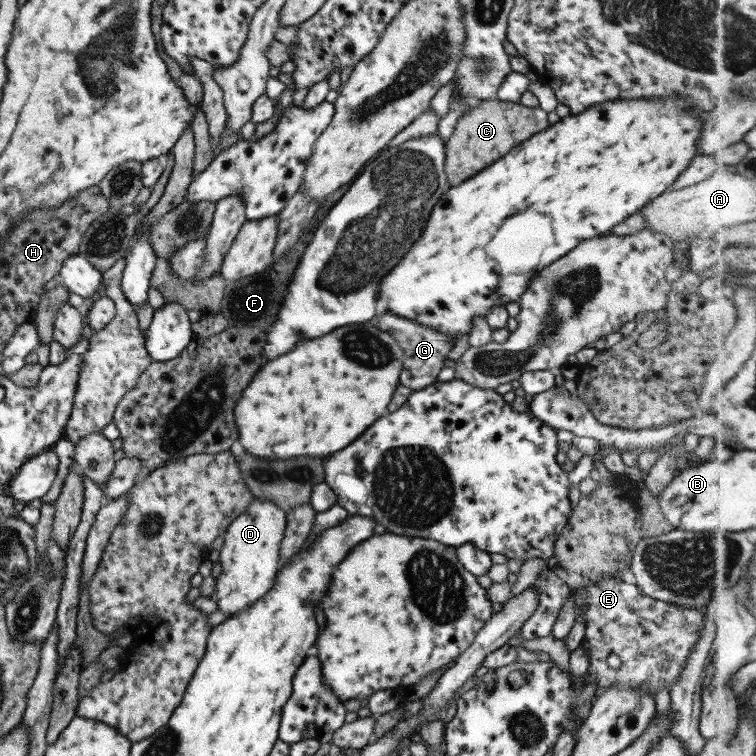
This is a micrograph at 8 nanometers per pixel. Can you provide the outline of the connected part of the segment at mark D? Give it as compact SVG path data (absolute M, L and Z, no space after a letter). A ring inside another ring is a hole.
M258 497L249 502L243 514L228 524L221 536L223 546L218 551L219 573L215 578L215 595L211 596L216 600L217 611L223 611L226 618L252 605L271 588L279 567L278 552L285 525L285 512Z

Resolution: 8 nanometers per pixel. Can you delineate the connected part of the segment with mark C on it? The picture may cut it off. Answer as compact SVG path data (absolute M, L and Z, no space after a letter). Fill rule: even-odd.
M496 98L478 101L455 123L449 138L444 142L444 173L449 186L461 184L487 164L507 154L515 144L527 140L531 134L547 128L547 115L539 107L525 108L521 103L511 103Z

